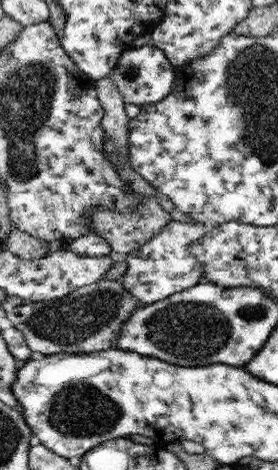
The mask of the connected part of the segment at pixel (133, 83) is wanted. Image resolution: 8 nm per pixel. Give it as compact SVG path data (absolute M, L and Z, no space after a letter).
M147 44L138 48L130 46L123 52L111 77L126 104L144 106L145 104L159 103L170 95L177 80L177 70L162 49Z

